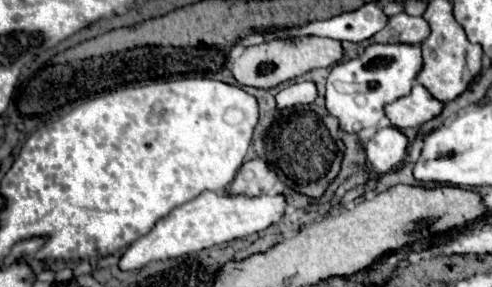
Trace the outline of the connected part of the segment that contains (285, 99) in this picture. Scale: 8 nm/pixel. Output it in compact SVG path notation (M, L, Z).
M314 81L292 83L276 95L276 109L284 111L284 109L294 109L298 105L310 105L316 101L316 97L318 97L318 91Z

